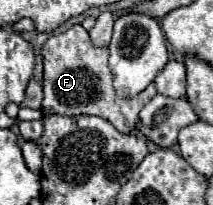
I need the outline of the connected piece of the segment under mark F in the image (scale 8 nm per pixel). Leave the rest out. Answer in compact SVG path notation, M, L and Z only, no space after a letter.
M75 24L61 34L53 34L43 44L41 54L43 54L43 72L45 72L45 82L43 82L45 114L63 114L63 116L91 114L109 120L119 132L129 134L135 128L139 110L157 94L155 84L149 84L149 88L145 88L145 92L137 94L135 98L119 98L111 88L113 74L107 66L109 50L93 46L89 40L89 32L81 24Z

